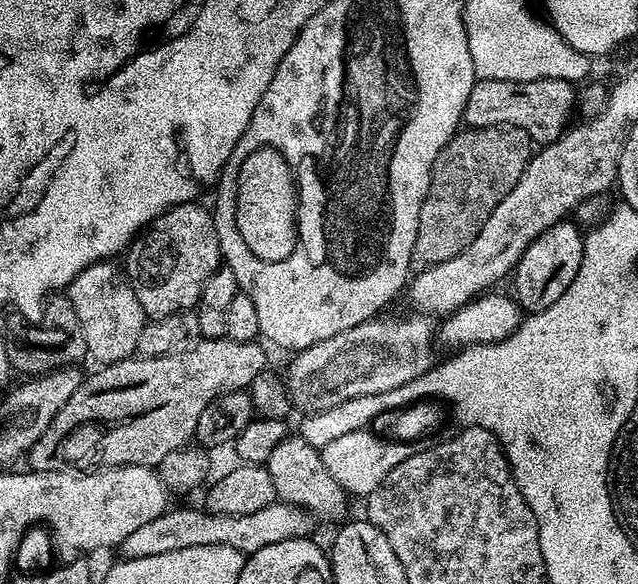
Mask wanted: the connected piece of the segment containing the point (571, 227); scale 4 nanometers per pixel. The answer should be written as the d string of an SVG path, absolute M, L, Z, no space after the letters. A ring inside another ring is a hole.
M569 222L556 223L554 227L548 227L542 235L530 241L525 252L519 257L516 267L513 268L512 294L522 312L542 311L555 305L555 301L559 301L559 297L567 293L567 285L575 281L575 273L579 273L579 265L583 261L585 241L583 231L580 231L582 228L576 222Z

